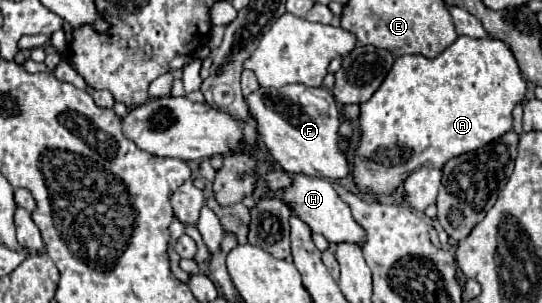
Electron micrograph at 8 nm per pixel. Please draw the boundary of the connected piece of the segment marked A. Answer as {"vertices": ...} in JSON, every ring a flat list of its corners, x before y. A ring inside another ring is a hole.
{"vertices":[[459,36,433,60,421,54,399,56,371,100,359,104,361,138,353,154,354,167,351,172,359,192,391,196,419,166,442,169,447,160,489,144,511,130,511,112,515,104,523,100,523,96,525,80,521,70,505,42,495,38,475,40,469,36]]}

